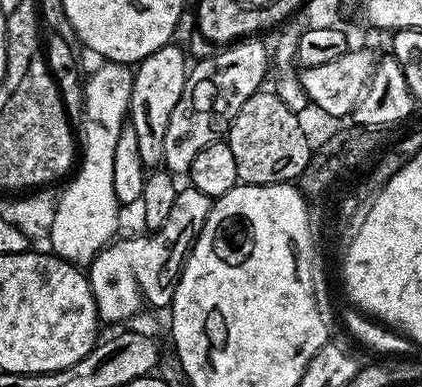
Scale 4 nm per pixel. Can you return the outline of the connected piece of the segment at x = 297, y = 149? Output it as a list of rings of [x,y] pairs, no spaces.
[[[260,91],[247,100],[245,107],[237,111],[230,129],[225,134],[227,146],[233,151],[237,162],[237,175],[244,185],[282,185],[294,182],[305,171],[313,152],[312,142],[307,142],[300,114],[294,113],[273,91]]]

